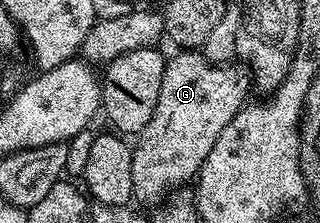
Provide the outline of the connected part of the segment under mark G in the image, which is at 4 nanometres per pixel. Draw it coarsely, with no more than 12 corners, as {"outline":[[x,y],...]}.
{"outline":[[185,49],[132,144],[133,199],[200,171],[246,106],[244,66]]}

